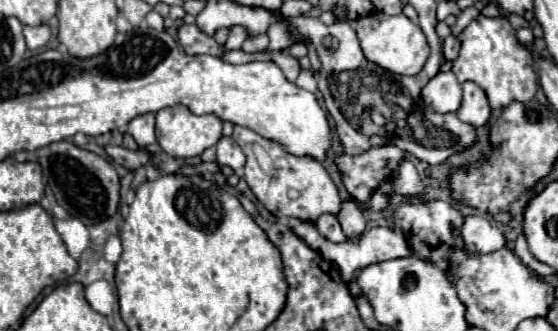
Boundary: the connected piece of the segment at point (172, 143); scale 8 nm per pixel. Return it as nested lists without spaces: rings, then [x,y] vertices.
[[[173,106],[173,108],[163,108],[157,112],[157,122],[155,122],[155,136],[157,144],[175,158],[193,158],[199,156],[203,150],[215,146],[221,138],[221,120],[213,114],[205,116],[195,116],[191,114],[185,106]]]

